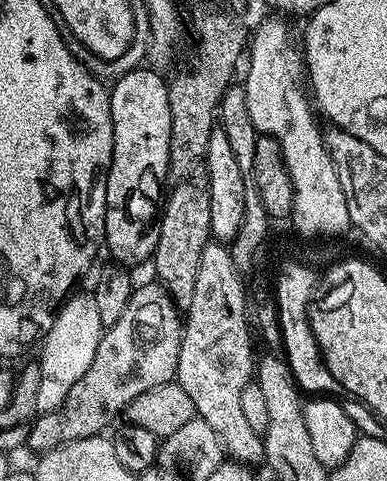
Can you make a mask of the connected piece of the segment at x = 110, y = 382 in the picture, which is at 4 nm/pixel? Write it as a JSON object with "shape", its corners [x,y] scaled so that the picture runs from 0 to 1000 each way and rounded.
{"shape":[[[406,586],[359,588],[300,678],[266,688],[258,719],[248,719],[248,744],[238,744],[217,786],[186,802],[176,827],[145,852],[111,857],[90,873],[72,931],[106,944],[189,915],[271,900],[274,888],[323,859],[341,827],[362,827],[393,802],[442,796],[460,780],[473,680],[465,642],[429,601]]]}

